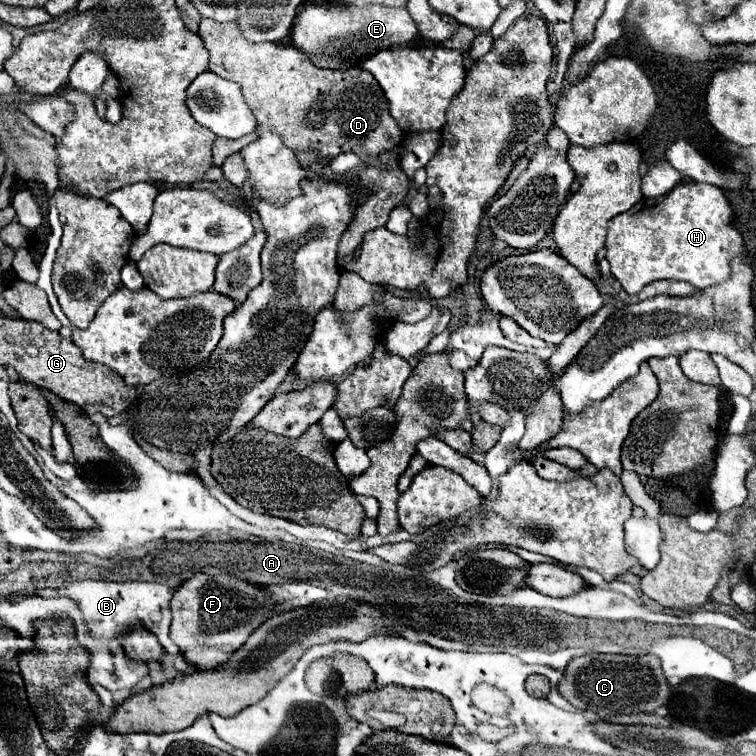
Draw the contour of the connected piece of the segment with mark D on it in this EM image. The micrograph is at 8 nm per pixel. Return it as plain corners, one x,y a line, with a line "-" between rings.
201,18
199,34
201,34
201,40
205,42
205,48
211,54
209,70
223,78
229,78
233,82
239,82
243,96
245,96
249,108
253,110
257,122
275,128
287,148
291,148
295,152
309,150
325,160
331,160
343,152
355,152
361,158
363,168
359,172
359,180
361,180
363,188
369,190
369,198
355,210
351,224
347,226
347,230
341,236
341,242
337,248
337,256
339,256
337,264
339,264
339,268
343,268
345,258
351,258
351,260
357,258
355,254
363,240
363,234
369,230
375,230
379,226
385,226
389,212
395,206
399,206
405,200
405,196
409,194
409,176
403,172
403,168
397,162
385,166
379,160
379,156
383,152
389,152
391,148
395,148
403,142
403,132
399,130
397,122
389,114
389,102
387,102
381,86
377,84
377,80
373,78
371,72
361,70
361,68
349,68
349,70
317,68
307,58
303,58
301,52
295,52
293,46
281,46
281,44
271,44
271,42
251,44
241,36
235,22
219,24
211,18

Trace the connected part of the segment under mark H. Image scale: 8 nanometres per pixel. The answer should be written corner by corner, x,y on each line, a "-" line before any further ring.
681,182
663,196
643,198
635,208
615,216
607,226
605,248
613,276
619,280
619,284
627,294
639,294
639,290
645,284
663,278
683,280
699,290
727,280
731,274
731,266
729,266
731,260
743,250
741,234
733,226
729,226
731,214
733,210
723,190
703,182

